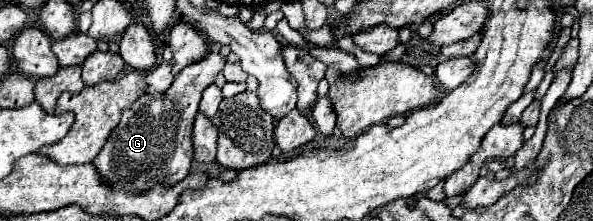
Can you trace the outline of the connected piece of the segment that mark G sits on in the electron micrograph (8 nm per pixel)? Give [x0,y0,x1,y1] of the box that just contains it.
[93,52,225,190]

